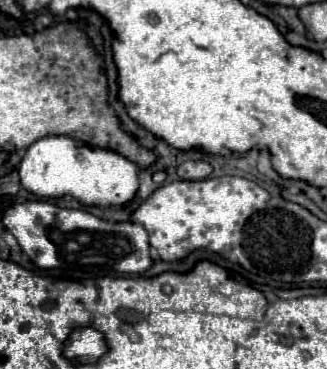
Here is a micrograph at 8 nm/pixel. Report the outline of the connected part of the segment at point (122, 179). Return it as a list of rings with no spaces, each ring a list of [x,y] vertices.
[[[46,136],[25,151],[18,168],[20,184],[41,198],[72,196],[84,206],[126,206],[138,192],[138,168],[124,156],[78,144],[70,136]]]

